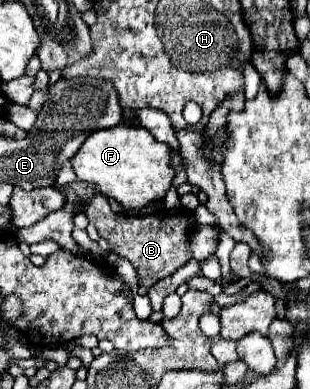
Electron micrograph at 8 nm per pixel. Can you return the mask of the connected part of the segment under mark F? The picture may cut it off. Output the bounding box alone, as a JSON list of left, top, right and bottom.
[72,126,174,208]

